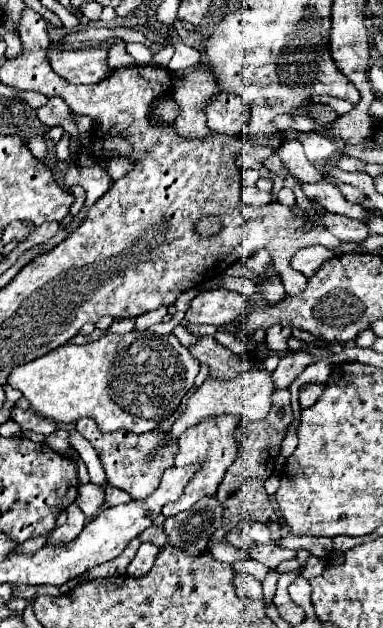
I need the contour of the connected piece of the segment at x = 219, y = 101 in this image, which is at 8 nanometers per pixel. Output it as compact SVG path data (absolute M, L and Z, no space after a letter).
M216 93L204 107L208 127L224 135L240 135L250 121L250 107L236 93Z

